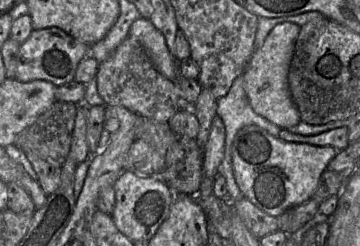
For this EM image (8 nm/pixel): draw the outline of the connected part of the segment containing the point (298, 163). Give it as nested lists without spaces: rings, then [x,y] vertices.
[[[256,125],[238,131],[232,144],[235,180],[244,198],[275,218],[287,210],[309,201],[322,174],[337,155],[331,146],[313,146],[286,142]]]

